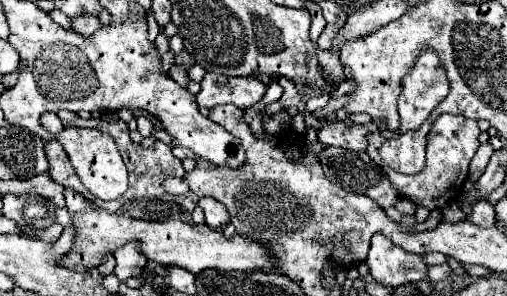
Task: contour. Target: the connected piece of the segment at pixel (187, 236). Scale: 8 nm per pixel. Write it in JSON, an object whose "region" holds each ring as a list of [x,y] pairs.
{"region":[[[66,189],[66,209],[70,213],[76,239],[72,251],[68,251],[58,263],[74,271],[90,271],[102,265],[108,253],[114,253],[118,247],[122,247],[128,241],[140,241],[140,253],[144,253],[148,261],[156,261],[158,265],[164,267],[178,265],[188,269],[190,273],[200,273],[204,269],[254,271],[260,267],[264,269],[274,267],[274,259],[256,241],[244,239],[240,235],[226,239],[216,229],[208,229],[208,225],[188,225],[178,219],[142,221],[126,215],[112,215],[100,207],[94,207],[90,201],[86,201],[80,193],[72,189]]]}

